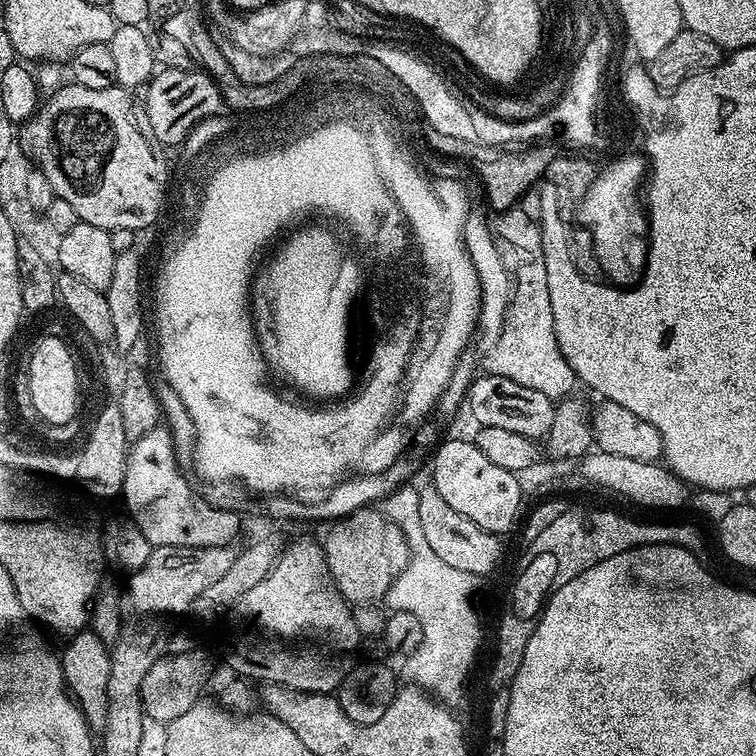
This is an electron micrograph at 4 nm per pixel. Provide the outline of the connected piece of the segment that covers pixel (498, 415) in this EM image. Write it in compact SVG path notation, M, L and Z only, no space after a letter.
M478 376L472 381L466 397L466 408L472 411L480 428L502 426L502 430L510 430L513 434L522 434L537 442L547 437L554 426L554 414L557 401L550 399L538 390L530 390L530 386L522 386L518 382L510 382L510 378L501 376Z

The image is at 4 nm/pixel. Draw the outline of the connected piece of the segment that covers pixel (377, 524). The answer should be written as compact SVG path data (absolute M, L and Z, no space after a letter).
M376 508L360 509L354 515L341 517L329 528L322 543L339 592L350 604L381 601L409 562L409 544L402 530Z

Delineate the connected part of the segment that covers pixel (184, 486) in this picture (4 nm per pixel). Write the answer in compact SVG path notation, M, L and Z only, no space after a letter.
M164 426L152 428L142 438L138 438L131 445L127 453L125 466L125 480L122 493L122 501L128 507L127 515L136 521L136 525L146 534L146 538L155 547L162 546L194 546L205 548L206 546L226 546L235 541L235 536L240 532L241 513L227 512L226 510L214 510L210 502L201 498L195 487L188 485L189 477L180 471L176 461L174 442L171 434Z

